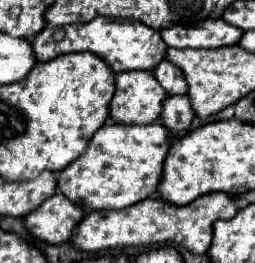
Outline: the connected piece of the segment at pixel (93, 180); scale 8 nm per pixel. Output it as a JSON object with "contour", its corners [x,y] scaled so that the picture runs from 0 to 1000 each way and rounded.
{"contour":[[[624,464],[576,479],[412,471],[349,532],[310,608],[231,654],[224,722],[333,798],[475,798],[608,738],[655,548],[655,487]]]}

